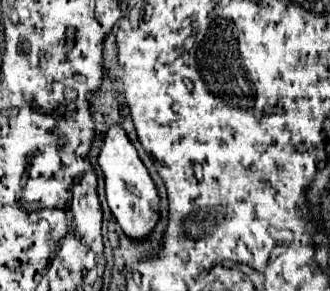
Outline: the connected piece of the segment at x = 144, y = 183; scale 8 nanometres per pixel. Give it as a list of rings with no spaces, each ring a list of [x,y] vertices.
[[[121,126],[109,128],[101,154],[99,154],[99,166],[105,174],[109,208],[113,212],[113,216],[117,218],[121,230],[125,232],[125,236],[129,240],[147,240],[161,216],[159,194],[157,194],[157,188],[155,188],[145,164],[139,160],[135,146],[129,142],[129,138],[125,136]]]

